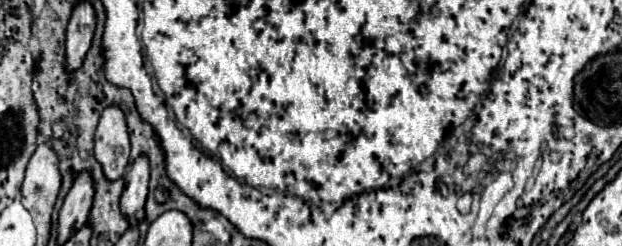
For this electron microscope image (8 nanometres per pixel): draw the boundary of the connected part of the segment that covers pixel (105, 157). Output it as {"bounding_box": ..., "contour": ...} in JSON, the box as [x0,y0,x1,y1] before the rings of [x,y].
{"bounding_box":[95,106,129,180],"contour":[[[117,106],[107,108],[101,114],[97,132],[95,132],[95,160],[103,166],[107,180],[119,180],[125,176],[129,162],[129,134],[125,116]]]}

